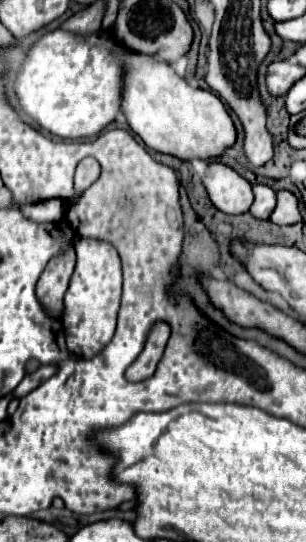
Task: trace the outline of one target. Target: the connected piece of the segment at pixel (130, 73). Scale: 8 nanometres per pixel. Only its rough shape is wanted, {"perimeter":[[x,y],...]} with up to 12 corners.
{"perimeter":[[126,54],[122,112],[156,152],[214,160],[236,142],[222,100]]}

